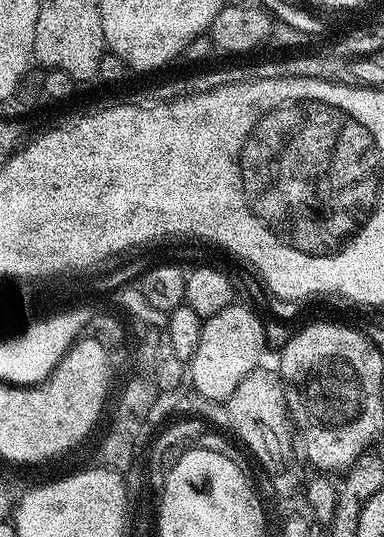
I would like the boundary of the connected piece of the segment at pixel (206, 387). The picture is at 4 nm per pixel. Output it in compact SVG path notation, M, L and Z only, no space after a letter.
M232 304L203 323L197 352L189 363L189 382L195 385L200 399L206 400L210 394L220 394L224 400L230 398L237 384L241 384L249 372L257 369L259 357L265 354L264 319L258 318L249 307L239 305Z

